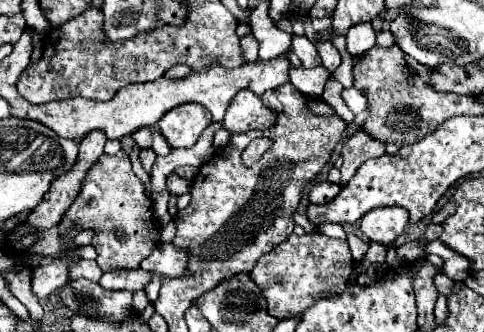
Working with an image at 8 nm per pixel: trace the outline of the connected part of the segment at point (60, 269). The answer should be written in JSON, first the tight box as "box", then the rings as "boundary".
{"box":[32,255,80,299],"boundary":[[[74,255],[74,257],[54,261],[46,267],[36,267],[34,279],[32,279],[32,293],[38,299],[44,299],[44,297],[52,295],[54,291],[62,289],[68,281],[68,263],[74,263],[74,261],[80,261],[80,257]]]}

